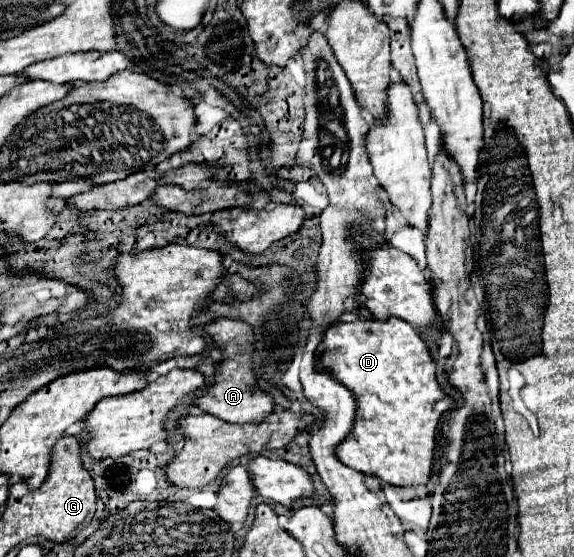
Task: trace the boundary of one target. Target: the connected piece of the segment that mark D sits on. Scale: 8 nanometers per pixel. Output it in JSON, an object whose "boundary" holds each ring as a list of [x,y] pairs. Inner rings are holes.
{"boundary":[[[358,318],[354,322],[338,322],[332,324],[322,334],[322,344],[318,346],[318,350],[322,350],[324,362],[322,370],[332,374],[332,378],[344,382],[344,386],[354,394],[354,400],[358,400],[354,430],[350,430],[348,438],[342,440],[340,446],[336,448],[336,456],[340,458],[340,462],[362,474],[376,476],[386,484],[394,486],[426,484],[432,476],[430,470],[434,458],[438,420],[448,408],[454,406],[454,400],[440,390],[436,382],[436,364],[424,340],[416,334],[416,330],[400,318],[388,320]]]}

